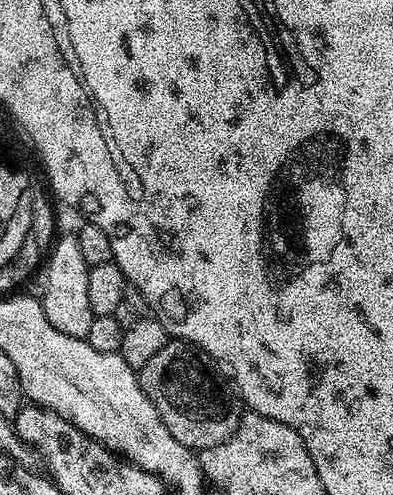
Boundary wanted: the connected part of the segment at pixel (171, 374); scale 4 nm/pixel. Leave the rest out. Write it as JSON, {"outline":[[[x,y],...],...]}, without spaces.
{"outline":[[[171,339],[165,347],[161,347],[161,351],[157,351],[157,355],[153,355],[153,359],[149,359],[149,363],[145,363],[143,369],[138,370],[141,387],[153,403],[153,407],[157,407],[157,415],[161,415],[161,423],[169,427],[169,435],[173,435],[177,443],[196,451],[215,447],[217,443],[232,437],[245,412],[241,398],[229,384],[228,378],[222,372],[219,374],[214,369],[216,368],[214,364],[211,366],[206,363],[211,364],[205,360],[202,349],[197,348],[196,345],[190,345],[187,341]]]}

